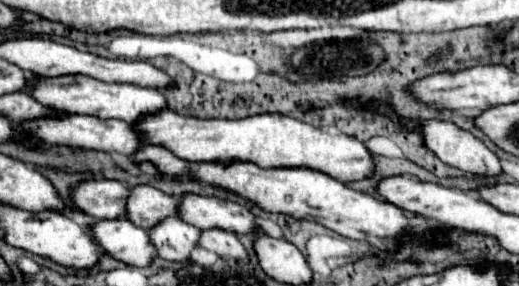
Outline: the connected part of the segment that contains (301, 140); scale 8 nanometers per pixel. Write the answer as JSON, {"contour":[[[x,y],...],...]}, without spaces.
{"contour":[[[166,109],[136,125],[152,145],[162,145],[176,157],[192,163],[250,161],[262,167],[304,167],[322,171],[342,183],[368,179],[376,169],[374,155],[358,137],[344,133],[330,135],[304,121],[294,125],[294,117],[282,113],[262,113],[244,119],[194,119]]]}

